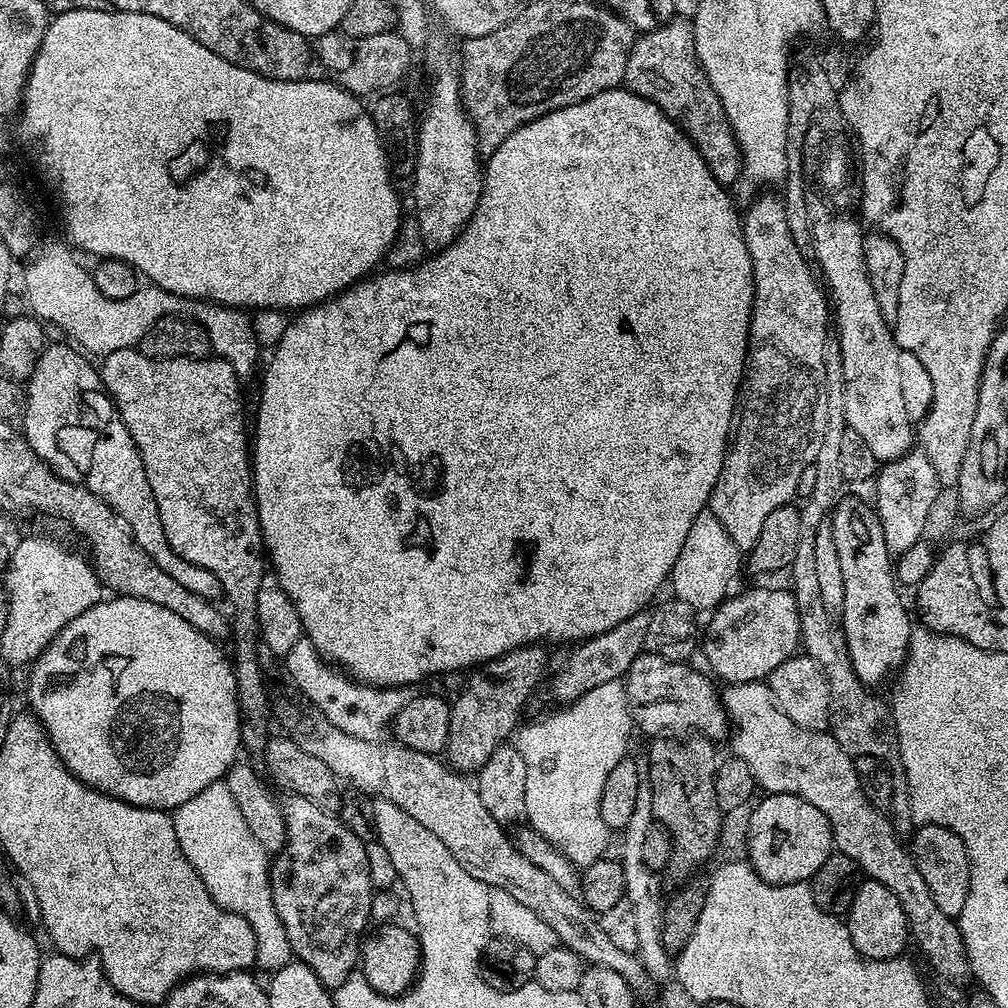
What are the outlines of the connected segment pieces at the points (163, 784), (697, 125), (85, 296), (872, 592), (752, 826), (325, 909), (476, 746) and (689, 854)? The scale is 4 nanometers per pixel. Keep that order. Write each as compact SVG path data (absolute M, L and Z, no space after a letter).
M117 595L116 600L101 599L100 603L90 606L90 610L86 610L82 614L78 614L78 618L74 618L66 625L66 627L58 633L48 644L47 650L41 654L38 659L31 665L32 673L28 676L28 700L31 711L37 720L43 726L48 734L48 741L54 746L54 750L58 754L58 758L65 764L69 770L78 777L81 782L88 784L91 788L96 788L99 792L104 792L108 796L118 798L127 804L133 804L139 808L158 808L161 810L174 810L178 806L182 806L182 802L190 802L190 798L194 798L194 794L202 794L202 790L206 790L206 786L211 784L219 784L228 774L228 769L237 763L238 756L236 751L241 751L240 732L239 732L239 702L236 700L235 674L233 672L233 661L230 659L229 653L223 652L219 648L217 641L213 637L208 636L205 632L199 632L194 626L190 626L190 622L186 622L186 618L182 618L178 614L174 614L174 610L166 610L166 606L154 606L154 602L146 602L142 598L134 598L133 596Z
M673 18L660 28L637 35L636 43L630 50L630 58L626 62L624 84L628 91L654 102L658 110L662 110L690 138L690 142L702 154L706 166L710 166L710 174L719 184L732 186L744 174L744 159L738 146L738 138L730 126L730 118L726 118L726 110L722 110L722 102L718 94L714 94L714 86L710 86L710 78L706 78L704 67L696 53L694 30L687 19Z
M67 243L64 244L52 244L45 252L43 250L37 251L31 257L30 263L32 265L24 272L22 295L31 315L39 318L45 325L51 326L53 324L54 327L61 328L69 336L65 337L79 345L85 353L91 354L93 357L97 356L96 358L103 358L114 350L136 348L140 339L144 337L144 332L150 330L150 326L154 326L154 322L158 322L164 316L188 318L188 308L192 308L192 304L180 304L180 296L155 286L140 286L136 292L121 300L106 297L95 285L93 273L80 265L79 258L81 259L81 257Z
M841 499L830 523L846 586L842 627L848 641L848 657L854 666L854 674L861 676L866 685L876 686L874 684L882 683L907 660L914 620L904 609L901 589L894 575L894 560L886 546L882 522L875 507L860 500Z
M774 792L763 797L765 800L757 799L755 801L756 809L748 816L748 853L746 859L752 865L752 869L765 880L768 884L802 884L811 881L812 875L818 870L818 866L822 866L822 862L826 862L826 858L833 855L834 845L832 843L832 831L830 830L830 822L826 818L826 814L822 814L822 810L818 810L818 806L810 806L810 802L806 802L800 796L795 796L789 792Z
M285 795L282 807L286 822L286 842L283 852L275 853L268 874L268 881L272 884L274 910L278 910L278 918L282 918L293 957L299 963L310 966L310 970L314 970L325 988L335 990L357 971L362 937L365 935L364 927L370 924L374 887L372 864L368 861L369 845L359 840L354 830L347 828L339 815L306 798Z
M529 644L526 648L515 648L496 660L481 664L471 673L468 688L460 692L457 700L451 701L450 734L446 760L461 774L479 773L486 762L508 735L517 731L521 723L520 711L536 692L544 671L548 668L548 656L540 644Z
M656 738L649 744L646 774L654 794L652 814L672 839L671 871L695 873L699 864L711 858L720 840L722 813L715 797L717 745L707 738Z

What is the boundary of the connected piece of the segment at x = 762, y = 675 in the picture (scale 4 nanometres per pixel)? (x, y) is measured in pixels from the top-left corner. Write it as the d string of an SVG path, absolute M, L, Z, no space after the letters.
M787 587L752 588L749 592L738 593L737 596L729 595L711 616L712 621L709 622L708 629L705 632L703 629L702 632L702 656L704 652L705 662L712 667L711 675L721 676L725 685L767 681L772 671L797 655L801 647L796 598Z

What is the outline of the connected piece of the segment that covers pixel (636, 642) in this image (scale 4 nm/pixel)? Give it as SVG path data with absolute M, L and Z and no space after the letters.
M647 611L626 618L626 622L618 622L609 632L592 636L589 640L577 643L572 657L556 672L556 681L552 684L552 692L556 695L557 705L567 706L578 698L582 698L594 686L606 686L606 682L623 681L628 675L631 664L645 651L644 639L649 624Z

